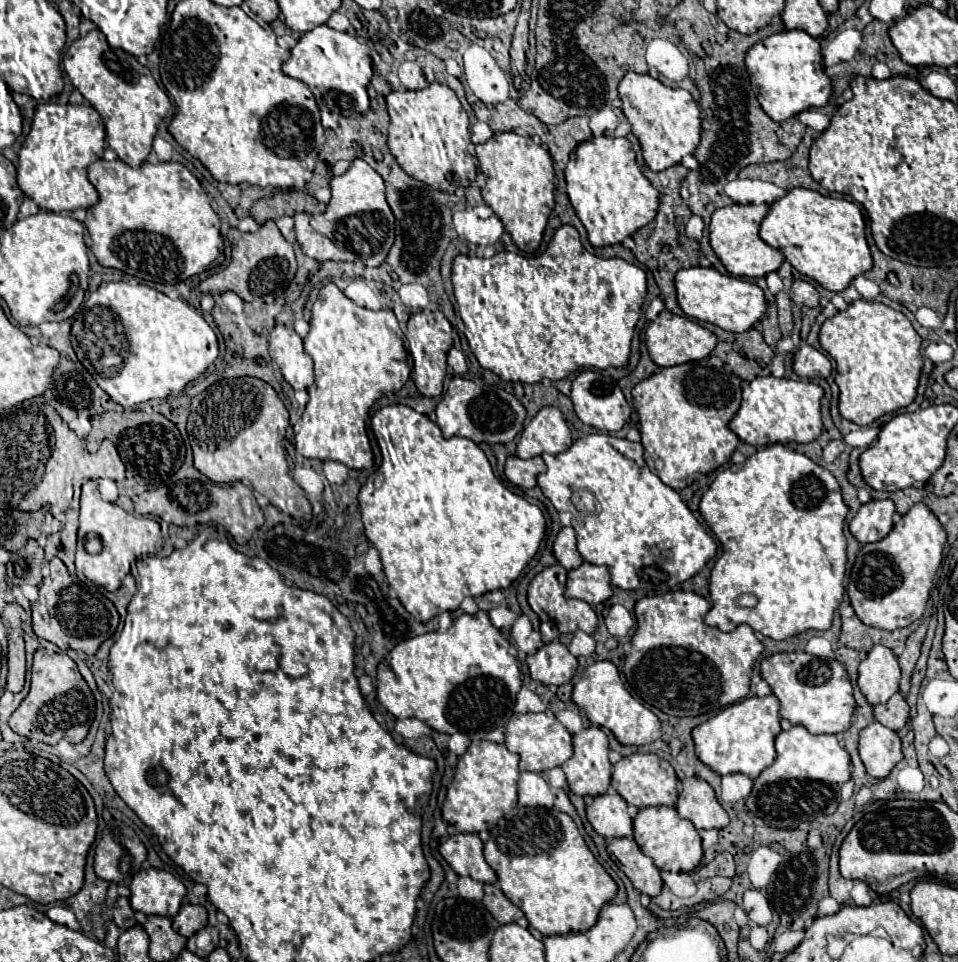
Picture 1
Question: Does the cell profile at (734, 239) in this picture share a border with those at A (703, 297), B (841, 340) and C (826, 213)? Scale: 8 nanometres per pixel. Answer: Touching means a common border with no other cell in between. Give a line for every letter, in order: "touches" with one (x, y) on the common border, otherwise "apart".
A: touches (739, 276)
B: apart
C: touches (765, 241)

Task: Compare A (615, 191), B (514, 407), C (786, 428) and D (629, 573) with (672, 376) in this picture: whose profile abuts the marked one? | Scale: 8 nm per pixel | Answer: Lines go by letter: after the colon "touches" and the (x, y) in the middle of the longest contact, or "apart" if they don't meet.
A: apart
B: apart
C: touches (734, 414)
D: touches (658, 476)

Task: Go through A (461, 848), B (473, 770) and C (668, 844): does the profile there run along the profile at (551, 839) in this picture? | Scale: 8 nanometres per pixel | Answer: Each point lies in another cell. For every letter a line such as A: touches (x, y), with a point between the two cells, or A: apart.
A: touches (488, 864)
B: touches (498, 820)
C: apart

